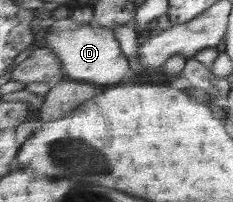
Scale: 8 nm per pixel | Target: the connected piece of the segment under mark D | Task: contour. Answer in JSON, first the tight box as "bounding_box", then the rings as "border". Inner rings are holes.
{"bounding_box":[46,17,133,85],"border":[[[71,17],[50,25],[46,42],[47,47],[60,55],[64,63],[63,76],[70,79],[99,85],[115,85],[122,84],[125,75],[133,71],[129,56],[123,51],[113,28],[98,26],[95,23],[86,25]]]}

